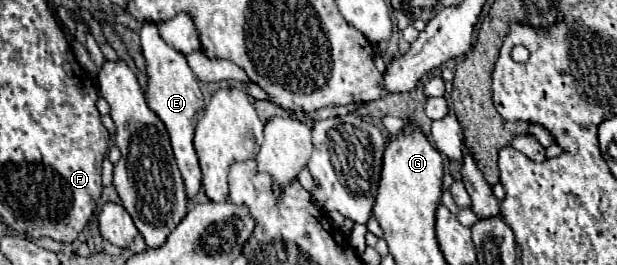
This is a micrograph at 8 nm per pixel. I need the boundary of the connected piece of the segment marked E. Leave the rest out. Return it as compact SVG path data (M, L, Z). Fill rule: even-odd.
M144 22L142 30L140 30L140 38L142 38L142 54L144 54L144 60L146 60L146 72L148 72L146 102L148 102L150 110L164 122L164 126L170 134L170 144L172 144L172 150L174 150L176 164L178 164L182 178L184 178L184 184L186 184L188 198L194 198L200 190L200 180L202 180L196 150L194 150L194 144L192 144L192 140L194 140L194 118L196 118L198 112L204 110L204 96L200 92L198 78L194 76L194 72L186 64L184 54L176 52L174 48L170 48L160 38L156 24Z

